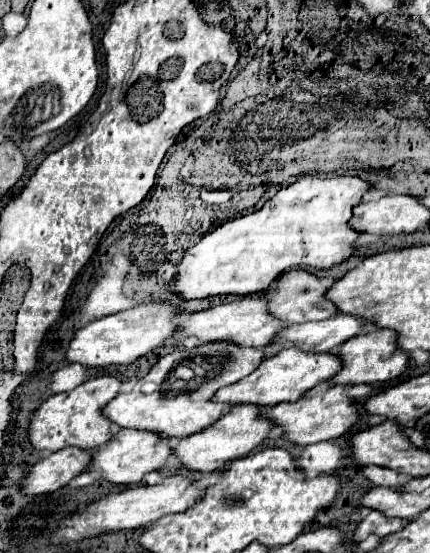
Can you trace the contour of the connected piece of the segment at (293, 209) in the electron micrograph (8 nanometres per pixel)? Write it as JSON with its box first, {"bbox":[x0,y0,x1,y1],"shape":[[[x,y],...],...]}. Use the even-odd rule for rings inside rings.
{"bbox":[169,175,369,301],"shape":[[[303,175],[293,185],[281,187],[273,199],[269,199],[259,211],[247,213],[245,217],[227,221],[219,225],[215,231],[207,233],[197,245],[189,247],[177,265],[177,273],[173,277],[173,285],[169,291],[177,295],[181,301],[205,299],[213,295],[247,295],[265,291],[283,271],[293,267],[313,267],[327,269],[331,265],[339,265],[347,257],[355,253],[351,243],[359,237],[357,231],[349,227],[351,209],[361,201],[361,197],[369,191],[369,183],[359,177],[315,177]]]}

